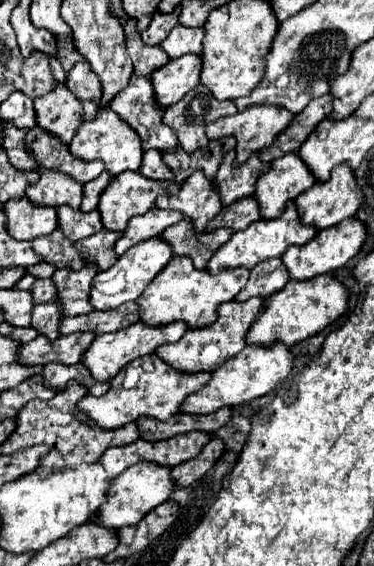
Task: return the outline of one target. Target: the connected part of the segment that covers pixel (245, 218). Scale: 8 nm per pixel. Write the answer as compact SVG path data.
M246 197L246 199L238 199L238 203L232 203L230 207L224 207L218 213L220 225L224 227L232 227L234 231L246 229L250 223L260 219L260 207L256 197Z

